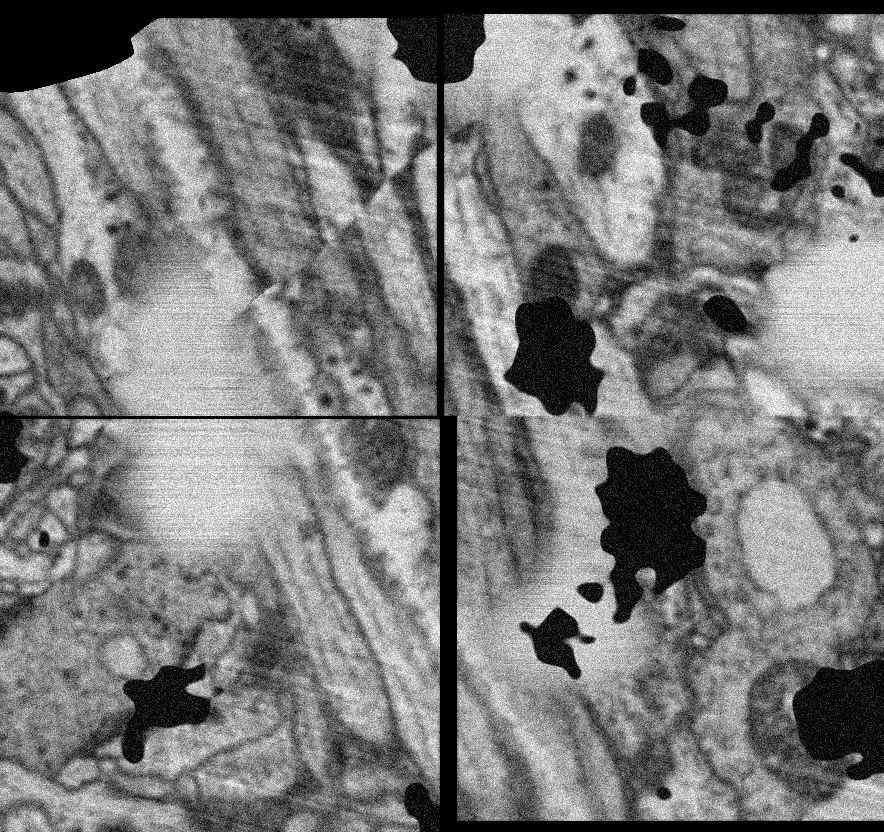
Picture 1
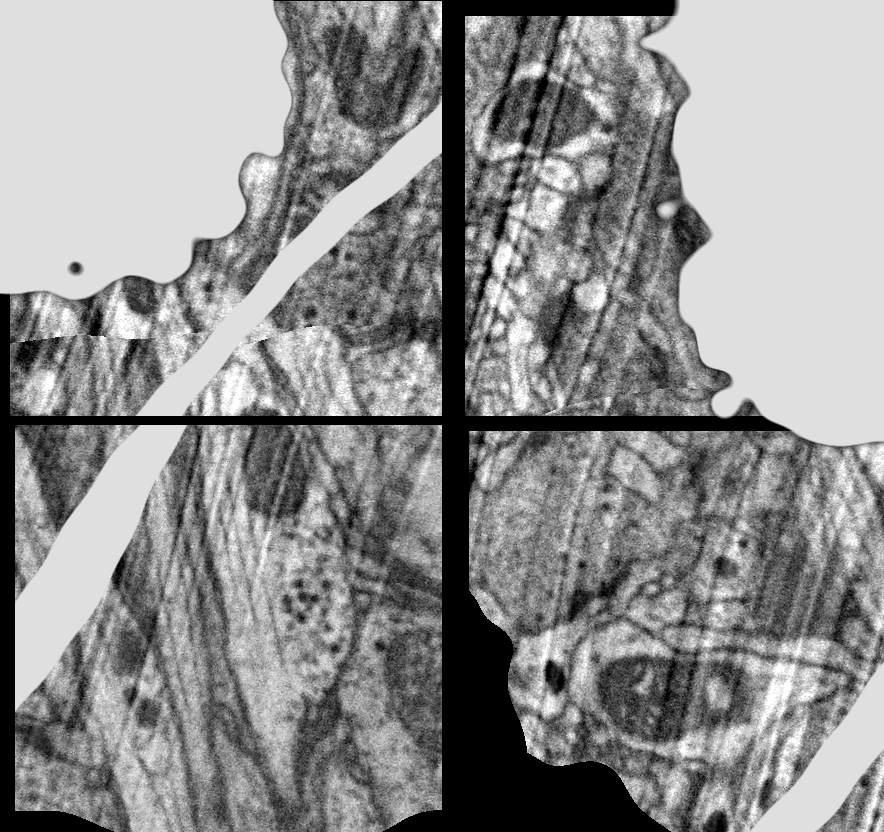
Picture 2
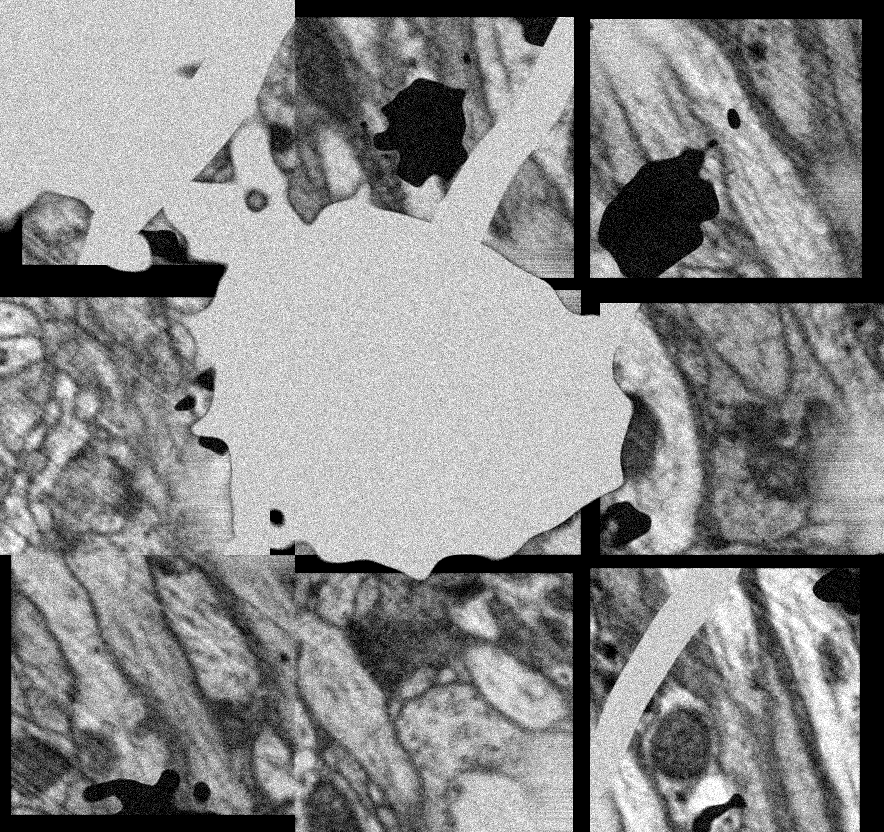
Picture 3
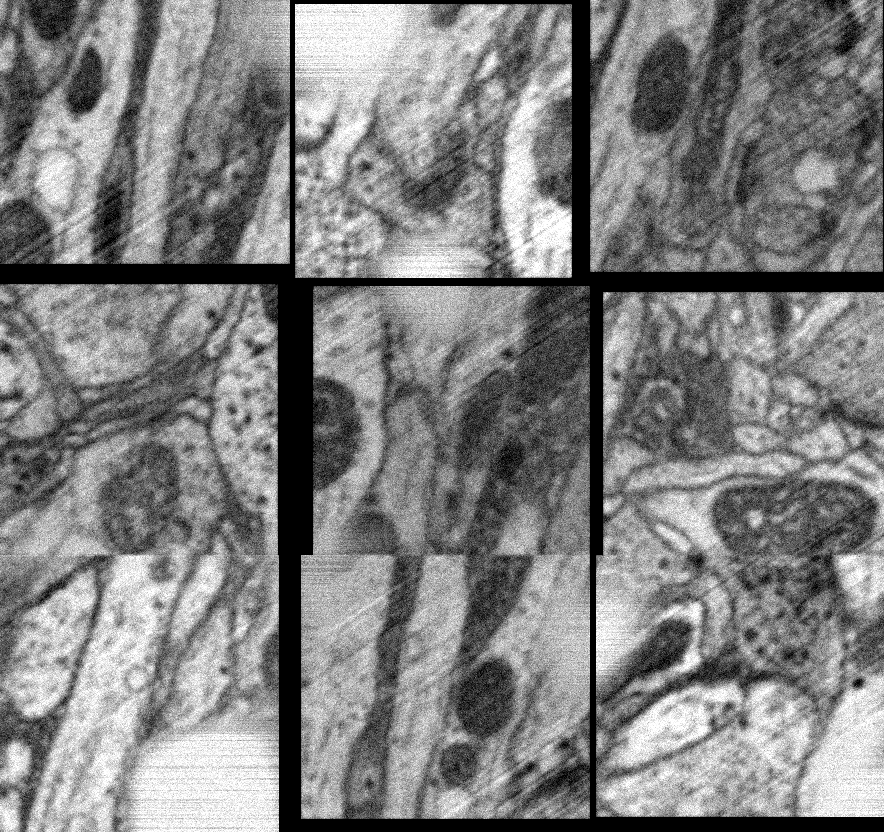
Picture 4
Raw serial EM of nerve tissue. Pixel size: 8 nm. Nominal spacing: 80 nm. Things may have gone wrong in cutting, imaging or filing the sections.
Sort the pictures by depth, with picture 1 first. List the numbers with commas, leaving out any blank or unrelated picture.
1, 3, 2, 4

